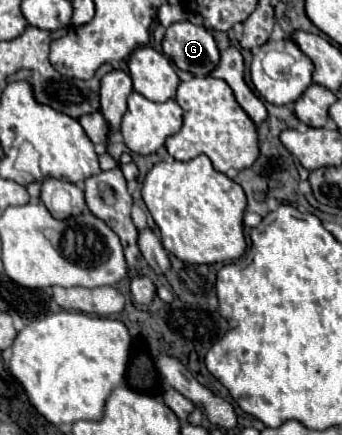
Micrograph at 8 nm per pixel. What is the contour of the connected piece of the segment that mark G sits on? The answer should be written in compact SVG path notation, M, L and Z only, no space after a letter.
M191 21L173 23L163 37L163 51L183 71L207 75L219 61L219 49L213 35Z

